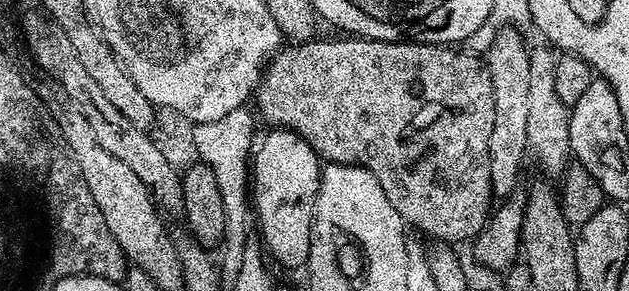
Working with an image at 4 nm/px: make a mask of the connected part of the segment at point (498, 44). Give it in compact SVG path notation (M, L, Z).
M515 26L505 27L494 39L494 45L486 52L486 62L490 81L494 85L494 130L490 133L490 179L492 194L496 197L508 197L516 187L516 178L520 175L520 166L526 160L528 138L526 124L530 102L530 57L529 48L524 47L524 39Z

